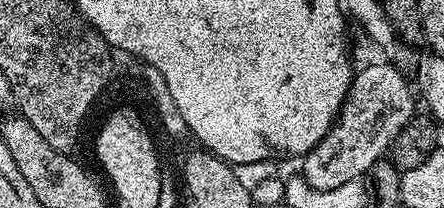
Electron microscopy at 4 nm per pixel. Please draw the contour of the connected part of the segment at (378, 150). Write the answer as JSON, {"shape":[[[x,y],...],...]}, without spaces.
{"shape":[[[386,62],[367,64],[354,73],[351,89],[335,123],[302,157],[301,175],[309,186],[317,190],[333,190],[334,187],[353,183],[366,177],[378,160],[388,155],[391,144],[401,130],[416,115],[417,96],[407,85],[408,77]]]}

